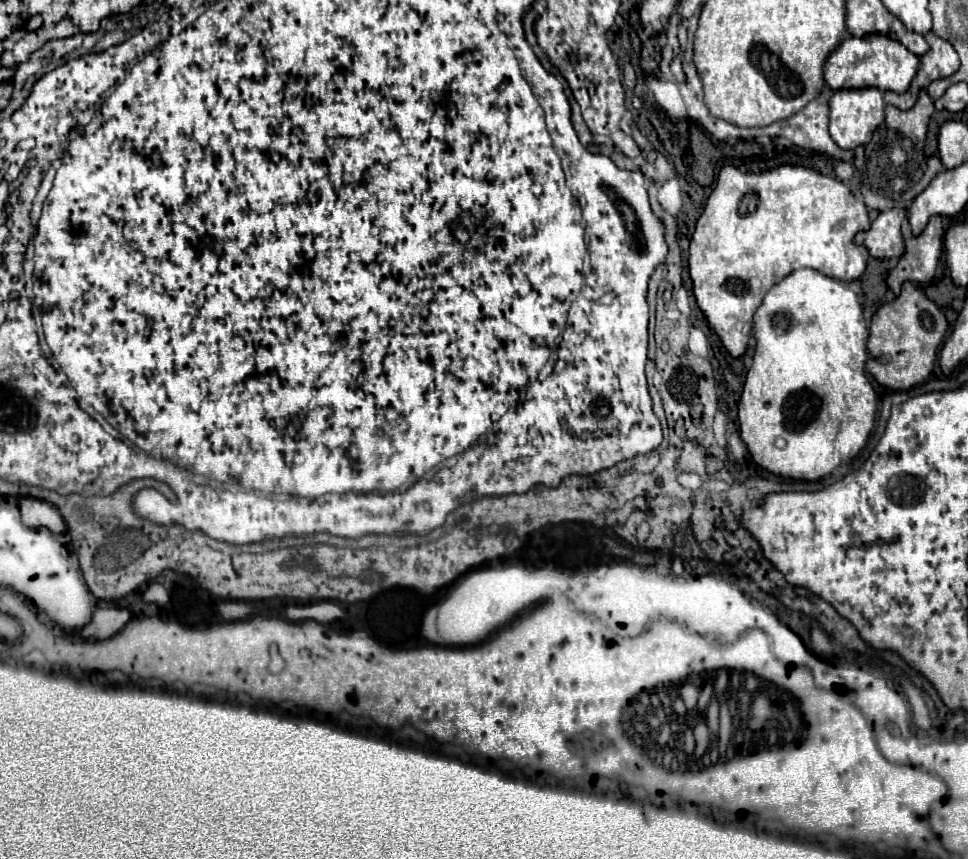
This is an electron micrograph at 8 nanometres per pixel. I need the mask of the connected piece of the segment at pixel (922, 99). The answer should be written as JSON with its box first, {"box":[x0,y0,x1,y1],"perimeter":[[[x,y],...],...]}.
{"box":[886,92,934,144],"perimeter":[[[920,92],[916,104],[902,112],[896,106],[886,106],[886,126],[890,130],[896,130],[910,138],[914,144],[922,144],[928,132],[928,120],[934,112],[934,104],[928,96],[928,92]]]}

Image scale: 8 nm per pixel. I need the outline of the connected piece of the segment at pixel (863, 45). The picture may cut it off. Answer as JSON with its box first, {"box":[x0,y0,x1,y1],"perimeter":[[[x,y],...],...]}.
{"box":[824,34,920,92],"perimeter":[[[866,34],[862,38],[846,36],[836,50],[830,52],[824,64],[824,80],[832,90],[842,88],[878,88],[878,90],[892,90],[892,92],[906,92],[920,58],[908,52],[898,40],[892,40],[882,34]]]}

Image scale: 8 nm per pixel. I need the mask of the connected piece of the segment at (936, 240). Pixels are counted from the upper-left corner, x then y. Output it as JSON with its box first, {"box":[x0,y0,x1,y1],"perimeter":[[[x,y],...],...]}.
{"box":[888,216,942,294],"perimeter":[[[932,216],[924,232],[906,242],[906,252],[898,266],[888,274],[888,288],[898,294],[902,282],[930,282],[942,254],[942,218]]]}

